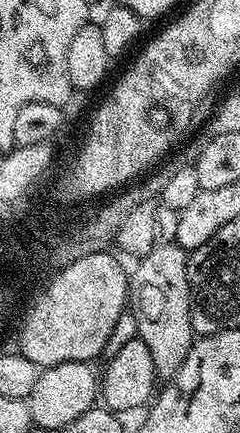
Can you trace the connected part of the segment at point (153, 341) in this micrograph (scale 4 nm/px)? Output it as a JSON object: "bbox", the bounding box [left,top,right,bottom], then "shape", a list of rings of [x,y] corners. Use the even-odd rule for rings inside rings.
{"bbox":[129,242,196,380],"shape":[[[173,242],[157,245],[153,253],[142,256],[129,275],[129,310],[137,317],[137,338],[145,341],[153,356],[156,376],[160,380],[172,379],[181,369],[196,338],[191,328],[191,290],[187,276],[189,253]]]}

